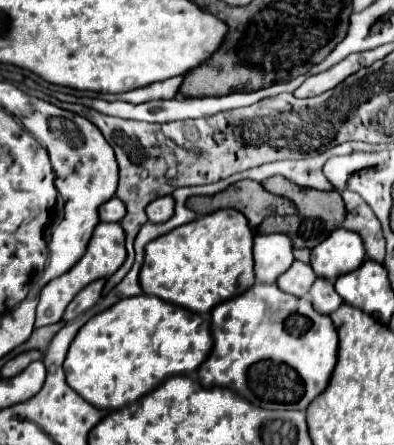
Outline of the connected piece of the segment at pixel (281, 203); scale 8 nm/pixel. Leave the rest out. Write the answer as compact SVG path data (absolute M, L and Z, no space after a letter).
M254 180L236 182L228 186L224 192L218 192L214 196L188 198L186 204L196 214L208 214L218 208L236 208L242 214L246 214L252 228L256 228L266 216L272 214L280 214L280 216L298 214L294 202L268 192L260 182Z

